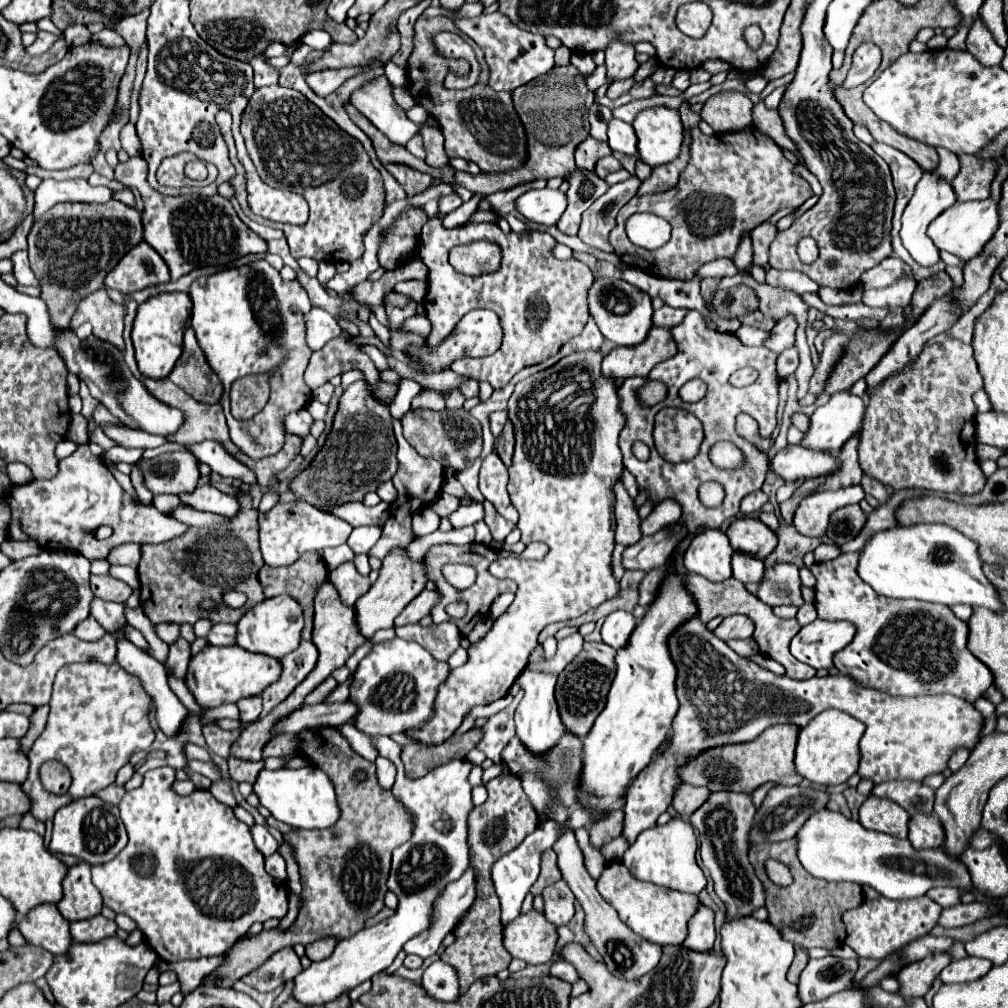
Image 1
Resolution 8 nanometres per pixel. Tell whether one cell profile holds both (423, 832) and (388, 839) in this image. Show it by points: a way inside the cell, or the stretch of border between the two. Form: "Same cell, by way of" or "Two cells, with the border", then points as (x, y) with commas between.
Two cells, with the border (387, 891), (386, 881), (391, 869), (392, 853), (394, 849), (410, 841), (415, 827), (413, 813), (391, 792), (391, 789)

